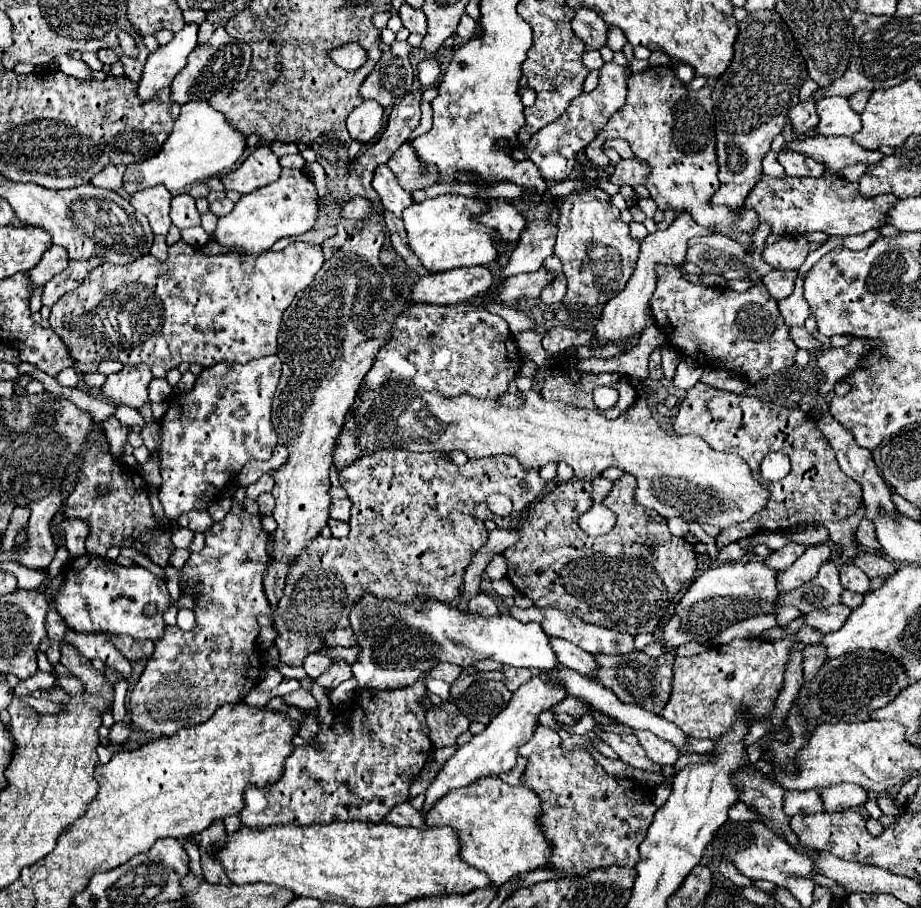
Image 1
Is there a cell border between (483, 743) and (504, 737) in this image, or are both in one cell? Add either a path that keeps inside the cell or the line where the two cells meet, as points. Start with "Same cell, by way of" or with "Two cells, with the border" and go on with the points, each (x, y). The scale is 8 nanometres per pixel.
Same cell, by way of (492, 738)

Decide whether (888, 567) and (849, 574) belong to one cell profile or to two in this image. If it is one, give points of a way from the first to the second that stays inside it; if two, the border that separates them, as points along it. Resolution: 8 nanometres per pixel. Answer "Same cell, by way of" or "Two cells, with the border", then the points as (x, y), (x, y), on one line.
Two cells, with the border (852, 562), (856, 566), (858, 566), (858, 568), (861, 568), (868, 575), (868, 578), (871, 579)

